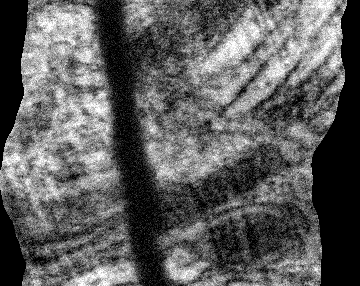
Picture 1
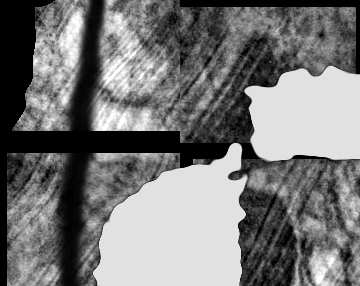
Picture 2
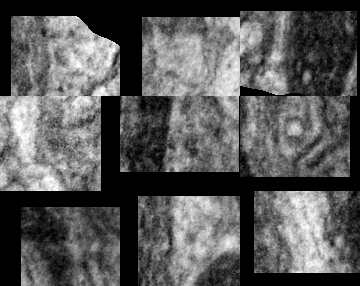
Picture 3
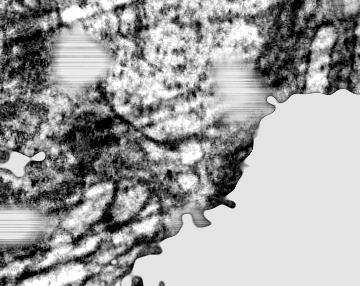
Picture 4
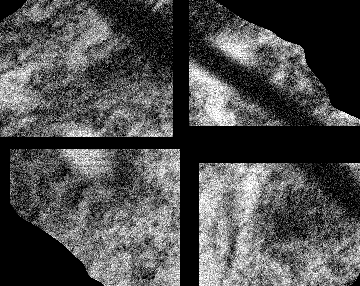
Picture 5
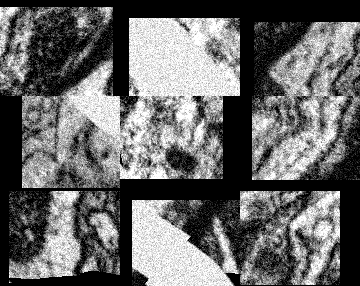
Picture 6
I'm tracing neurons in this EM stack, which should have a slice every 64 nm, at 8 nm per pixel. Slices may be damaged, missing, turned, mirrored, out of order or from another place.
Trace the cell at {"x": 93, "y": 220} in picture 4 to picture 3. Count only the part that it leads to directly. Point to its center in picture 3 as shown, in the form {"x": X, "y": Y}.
{"x": 43, "y": 185}

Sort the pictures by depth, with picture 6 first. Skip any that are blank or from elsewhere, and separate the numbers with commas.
6, 3, 2, 5, 1, 4

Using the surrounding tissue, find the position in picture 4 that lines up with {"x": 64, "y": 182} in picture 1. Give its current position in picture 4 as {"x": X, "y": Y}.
{"x": 225, "y": 13}

